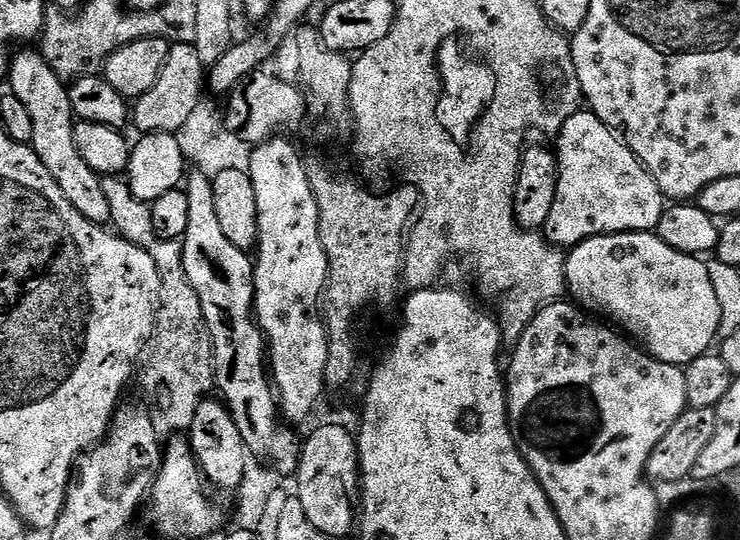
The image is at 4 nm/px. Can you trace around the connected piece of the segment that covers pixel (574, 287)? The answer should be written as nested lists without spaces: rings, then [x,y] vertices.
[[[615,232],[613,236],[583,240],[567,253],[564,265],[571,299],[581,309],[611,322],[656,360],[683,366],[717,343],[722,309],[714,295],[708,264],[701,257],[687,256],[666,246],[655,232]]]

